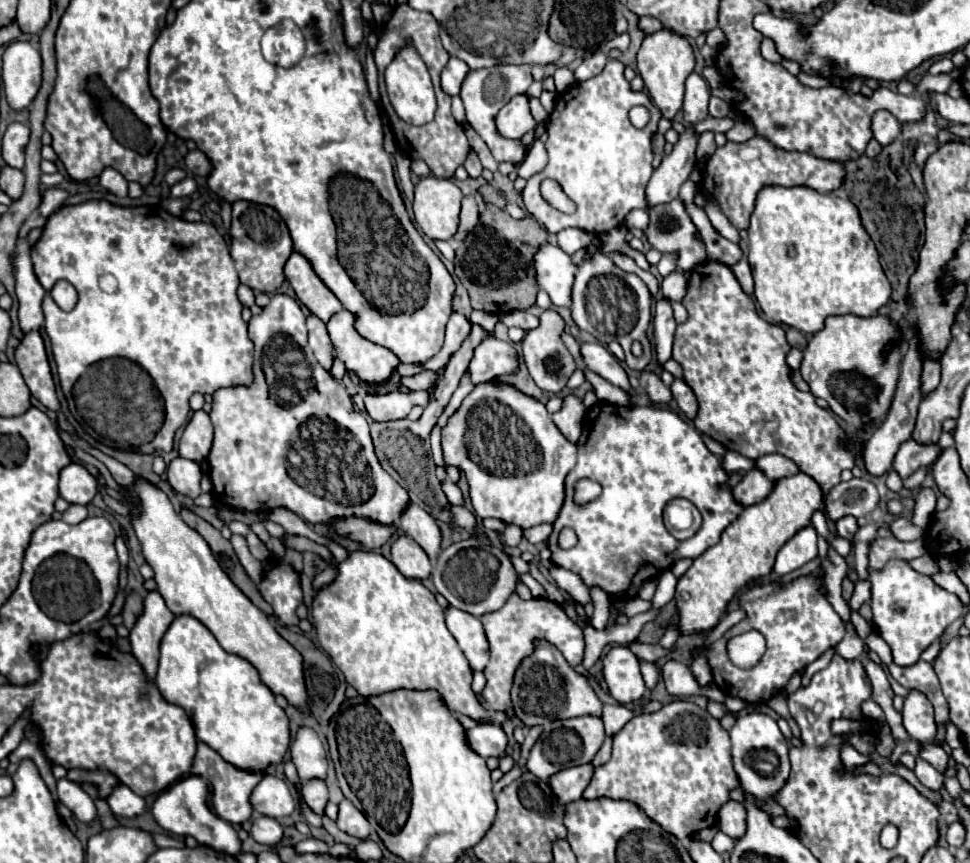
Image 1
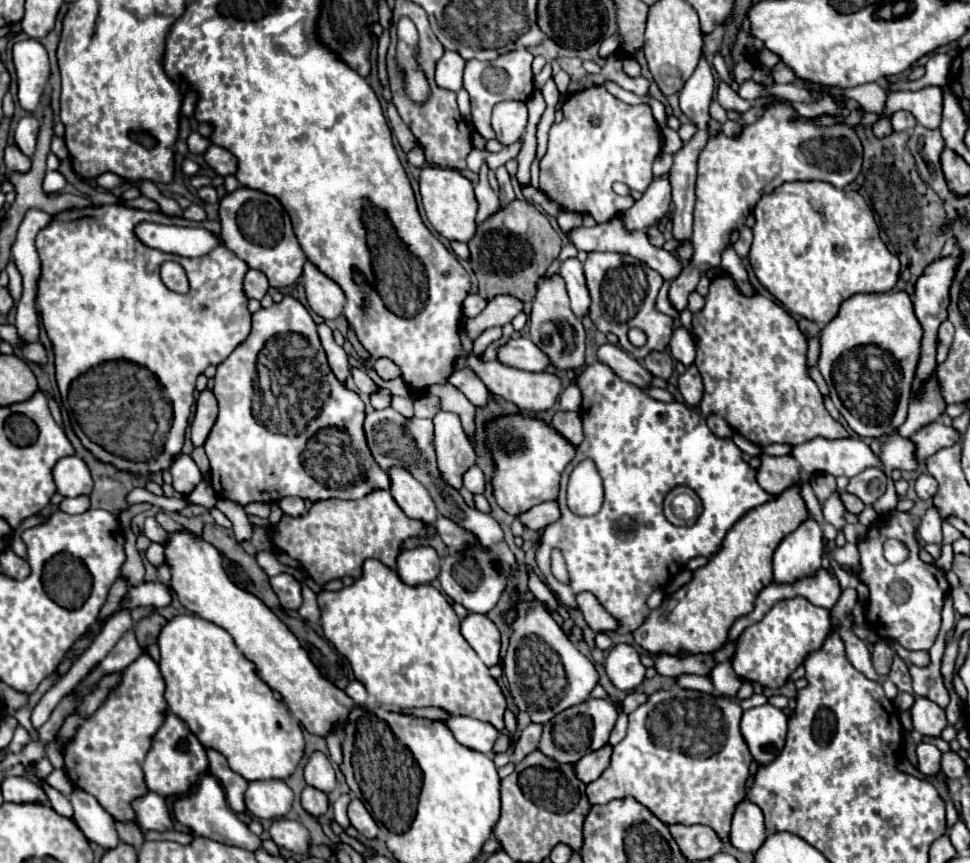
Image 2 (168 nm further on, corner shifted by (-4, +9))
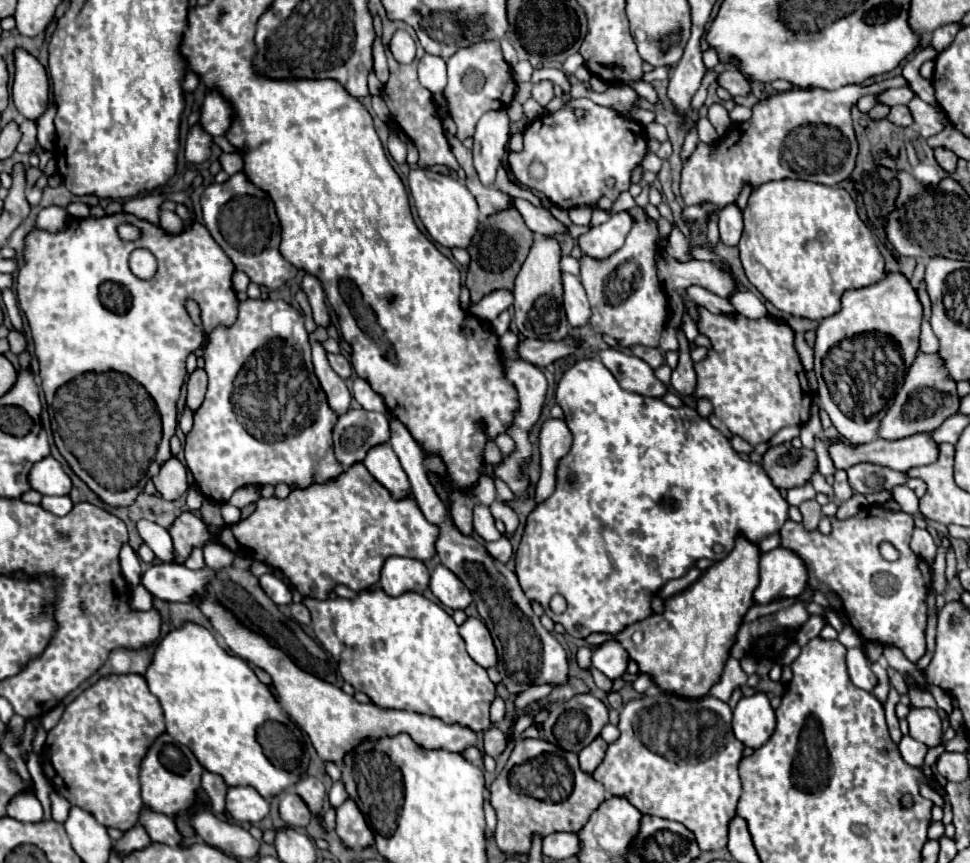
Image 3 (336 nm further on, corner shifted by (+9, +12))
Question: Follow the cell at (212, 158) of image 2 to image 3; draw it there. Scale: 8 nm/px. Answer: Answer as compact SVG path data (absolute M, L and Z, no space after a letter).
M222 154L220 164L222 164L222 170L226 170L230 176L244 170L244 162L242 162L240 154Z

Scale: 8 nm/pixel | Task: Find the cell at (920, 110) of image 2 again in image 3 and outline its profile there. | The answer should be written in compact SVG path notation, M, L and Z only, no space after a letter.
M918 96L912 98L908 108L910 108L912 116L914 116L914 122L922 128L924 138L930 138L930 136L942 132L942 128L946 128L946 124L950 124L950 120L942 112L942 108L932 106L928 102L922 102Z

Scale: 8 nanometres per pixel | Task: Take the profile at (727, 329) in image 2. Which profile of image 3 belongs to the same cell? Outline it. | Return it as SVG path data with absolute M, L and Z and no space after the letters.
M706 308L698 310L698 330L710 338L712 348L708 358L696 364L696 396L708 398L714 404L714 414L728 430L752 446L768 442L780 428L804 424L810 418L812 392L794 348L792 328L768 316L750 320L744 316L716 316Z

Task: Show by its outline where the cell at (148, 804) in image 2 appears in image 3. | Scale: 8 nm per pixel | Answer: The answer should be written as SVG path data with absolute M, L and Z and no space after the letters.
M144 808L140 814L140 824L146 826L152 842L160 842L160 844L168 844L168 846L182 844L182 834L178 832L174 820L164 814L158 814L158 812Z

